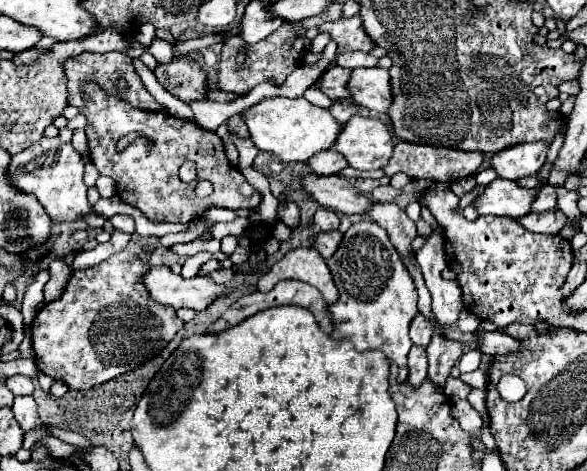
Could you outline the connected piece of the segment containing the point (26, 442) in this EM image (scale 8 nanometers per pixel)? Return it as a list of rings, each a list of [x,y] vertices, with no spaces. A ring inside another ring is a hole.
[[[41,426],[41,428],[35,428],[35,430],[25,432],[25,438],[23,438],[23,448],[25,448],[25,450],[29,450],[33,444],[37,444],[37,442],[39,442],[41,438],[45,438],[45,436],[51,436],[49,426]]]

